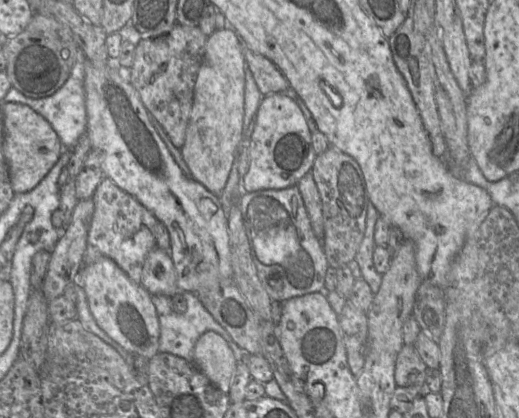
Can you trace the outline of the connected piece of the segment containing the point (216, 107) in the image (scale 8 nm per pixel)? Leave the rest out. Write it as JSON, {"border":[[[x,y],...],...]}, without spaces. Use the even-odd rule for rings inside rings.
{"border":[[[231,27],[216,29],[207,38],[203,62],[195,80],[185,142],[180,149],[192,178],[215,195],[220,195],[226,185],[242,139],[244,88],[244,45]]]}

